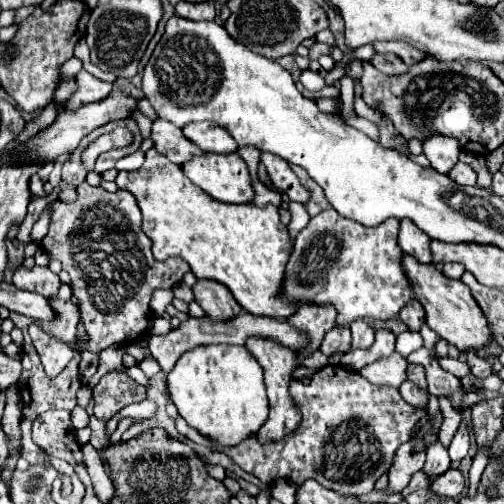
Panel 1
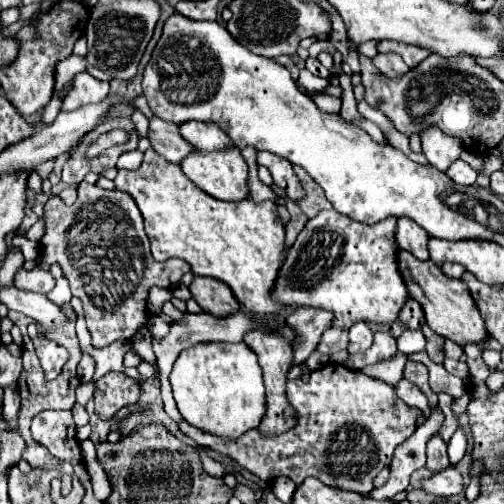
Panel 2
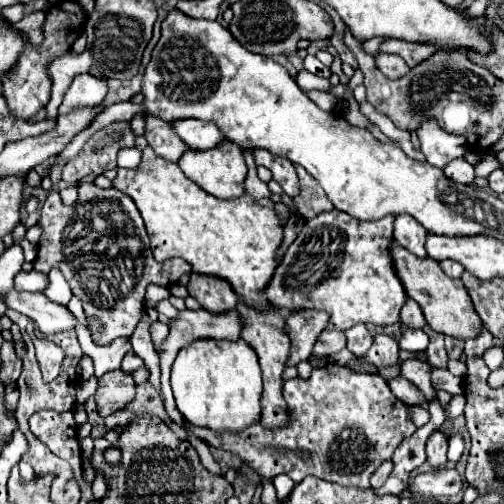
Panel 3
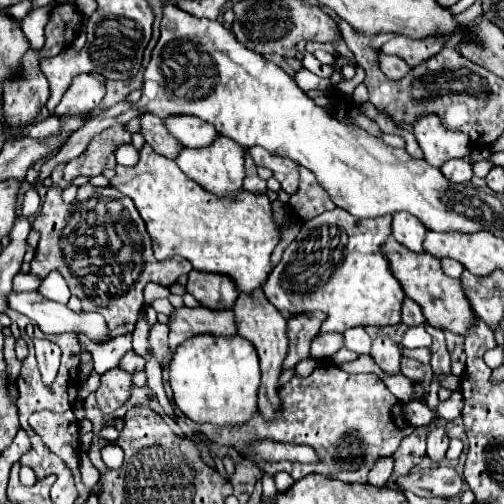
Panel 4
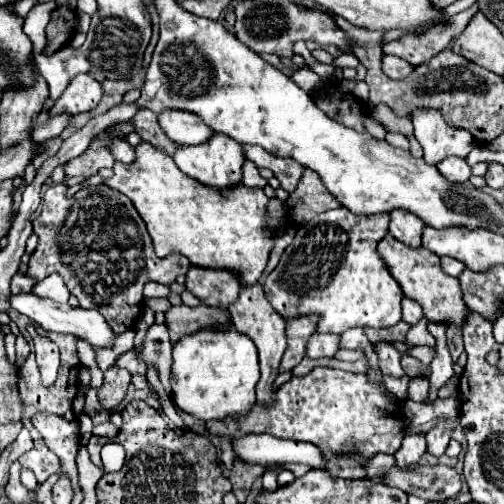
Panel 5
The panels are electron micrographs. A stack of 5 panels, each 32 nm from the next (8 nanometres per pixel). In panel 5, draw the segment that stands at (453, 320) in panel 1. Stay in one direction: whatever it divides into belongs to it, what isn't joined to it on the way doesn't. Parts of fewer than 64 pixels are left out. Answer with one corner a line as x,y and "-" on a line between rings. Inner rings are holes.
386,234
386,240
380,240
376,250
386,268
390,268
392,278
400,284
404,296
416,300
424,308
424,316
430,322
448,322
462,326
466,304
462,300
458,278
442,272
440,258
434,252
428,252
426,248
408,248
408,244
400,244
400,240
396,240
392,234

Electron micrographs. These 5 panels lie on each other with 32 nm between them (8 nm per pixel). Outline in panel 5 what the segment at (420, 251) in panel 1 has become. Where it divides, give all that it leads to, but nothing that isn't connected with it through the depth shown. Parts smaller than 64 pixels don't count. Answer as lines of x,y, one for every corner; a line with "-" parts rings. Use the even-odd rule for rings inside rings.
396,208
396,212
390,212
390,234
408,244
418,248
420,236
422,236
424,222
418,216
412,216
412,212
404,212
402,208

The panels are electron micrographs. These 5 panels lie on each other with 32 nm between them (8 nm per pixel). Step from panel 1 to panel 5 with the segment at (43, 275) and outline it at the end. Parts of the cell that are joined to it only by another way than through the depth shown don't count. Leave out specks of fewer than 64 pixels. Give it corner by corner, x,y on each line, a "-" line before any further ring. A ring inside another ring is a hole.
14,274
12,276
12,294
20,294
20,292
30,292
32,286
36,282
24,274

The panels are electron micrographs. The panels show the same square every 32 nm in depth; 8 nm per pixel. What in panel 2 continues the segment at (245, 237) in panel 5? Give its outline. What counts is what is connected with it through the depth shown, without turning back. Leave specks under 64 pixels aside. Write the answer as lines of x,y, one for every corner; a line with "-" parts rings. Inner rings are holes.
152,148
144,152
144,160
138,170
118,170
114,184
118,190
124,190
134,196
134,202
144,218
144,228
152,244
154,260
164,262
168,258
182,258
192,266
192,274
224,280
232,288
238,302
248,308
248,312
260,316
286,312
284,306
276,304
268,296
276,280
276,272
284,262
284,226
278,220
276,204
272,200
264,200
260,204
256,204
252,198
244,198
240,202
216,200
204,190
200,190
192,180
188,180
178,164
164,160

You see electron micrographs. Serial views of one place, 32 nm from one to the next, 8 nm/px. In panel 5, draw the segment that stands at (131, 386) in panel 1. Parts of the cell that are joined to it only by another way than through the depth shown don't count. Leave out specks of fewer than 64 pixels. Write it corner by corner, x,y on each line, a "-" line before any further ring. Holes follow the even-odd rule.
118,366
108,368
104,372
104,384
100,386
100,392
98,392
102,406
108,410
114,410
118,406
118,402
124,398
130,380
132,380
132,376
128,370
118,368

